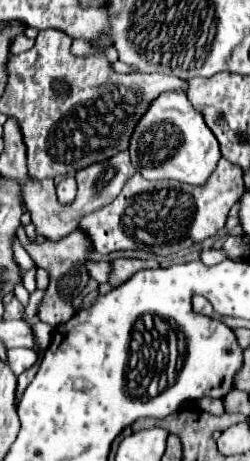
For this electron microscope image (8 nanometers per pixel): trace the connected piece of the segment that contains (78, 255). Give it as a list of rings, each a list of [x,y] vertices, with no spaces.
[[[22,226],[17,229],[16,235],[23,249],[37,263],[37,267],[43,267],[49,273],[49,287],[47,287],[45,297],[43,297],[43,303],[39,307],[39,319],[45,321],[45,323],[49,323],[49,325],[65,323],[67,319],[71,319],[71,315],[75,315],[75,309],[71,307],[71,301],[83,293],[83,289],[85,289],[87,281],[89,281],[89,273],[87,273],[87,267],[85,265],[89,261],[89,255],[95,251],[91,239],[87,239],[89,235],[83,229],[79,229],[79,231],[73,231],[71,235],[63,237],[57,243],[53,243],[53,241],[35,243],[35,241],[31,241],[25,235],[25,230]]]

